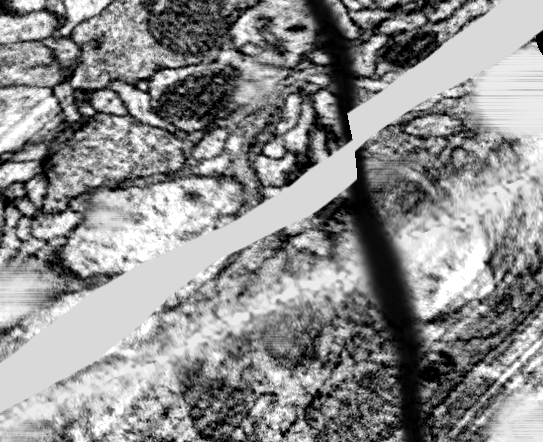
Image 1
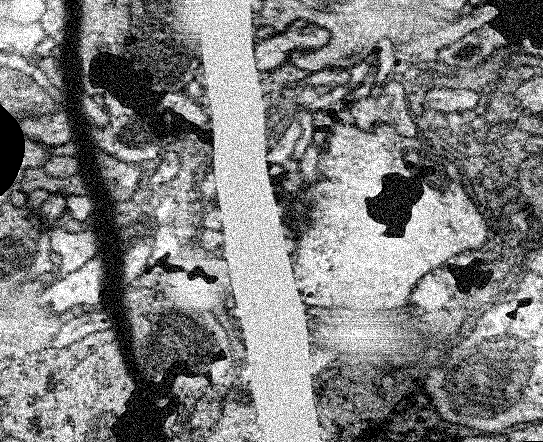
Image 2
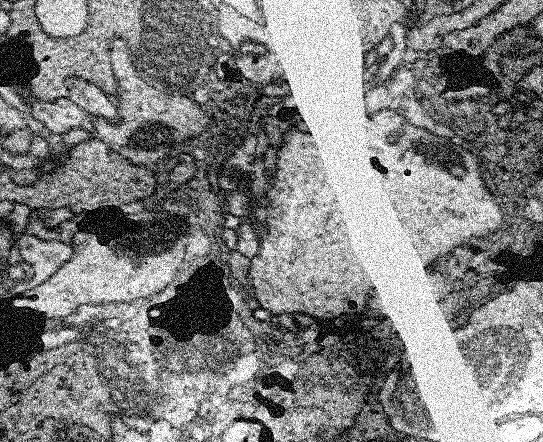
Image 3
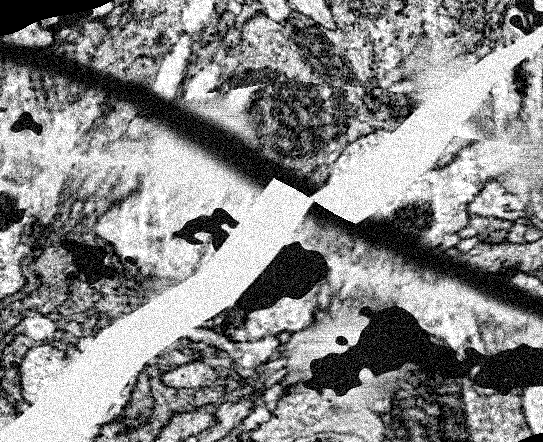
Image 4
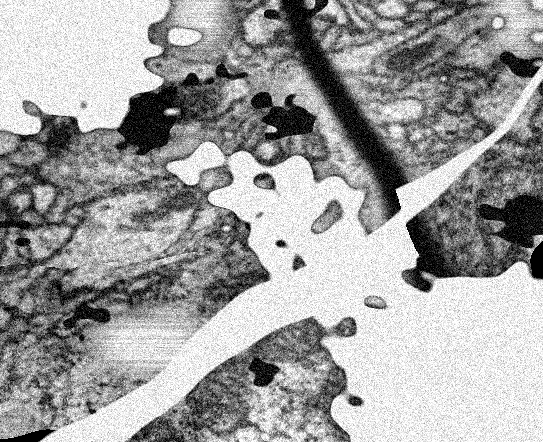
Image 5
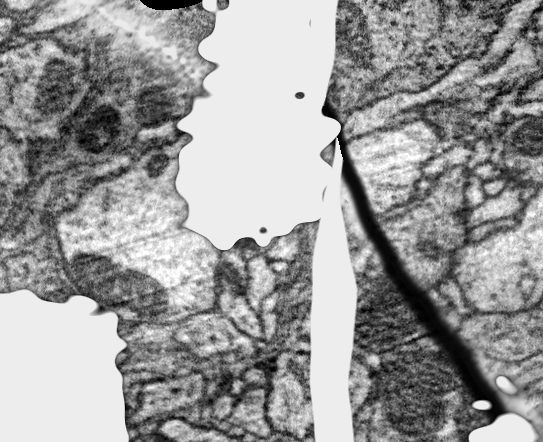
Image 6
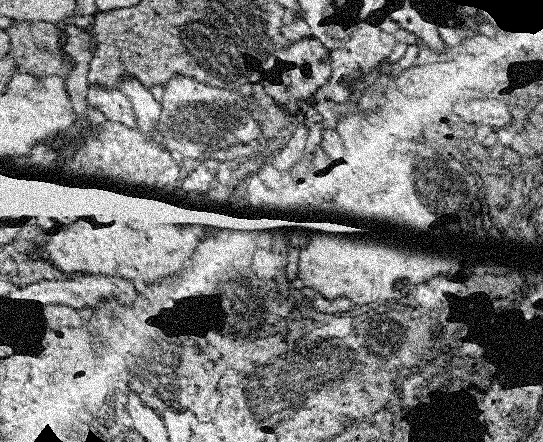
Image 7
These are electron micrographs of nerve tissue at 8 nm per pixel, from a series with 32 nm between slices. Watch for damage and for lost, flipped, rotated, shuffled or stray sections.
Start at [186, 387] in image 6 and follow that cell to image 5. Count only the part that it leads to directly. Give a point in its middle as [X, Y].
[354, 60]

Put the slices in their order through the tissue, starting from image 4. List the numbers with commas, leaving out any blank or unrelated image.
4, 3, 2, 5, 7, 1, 6

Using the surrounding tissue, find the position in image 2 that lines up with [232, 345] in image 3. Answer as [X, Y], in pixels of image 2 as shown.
[204, 343]

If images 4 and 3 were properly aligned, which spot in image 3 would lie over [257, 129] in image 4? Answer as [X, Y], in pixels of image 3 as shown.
[230, 339]

